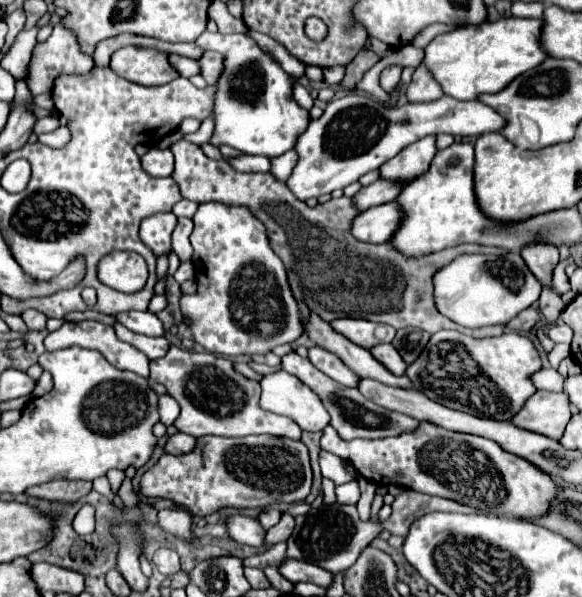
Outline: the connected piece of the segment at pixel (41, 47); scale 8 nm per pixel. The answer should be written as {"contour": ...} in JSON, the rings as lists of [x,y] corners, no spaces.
{"contour":[[[58,22],[54,26],[54,32],[50,34],[50,38],[42,44],[38,44],[32,52],[32,64],[29,64],[26,82],[34,97],[50,93],[53,83],[58,76],[62,74],[76,74],[76,76],[84,76],[86,72],[90,72],[92,68],[92,58],[88,54],[82,52],[78,38],[74,36],[74,32],[70,28],[66,28],[62,22]]]}

